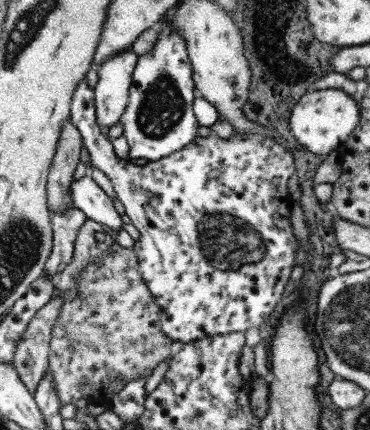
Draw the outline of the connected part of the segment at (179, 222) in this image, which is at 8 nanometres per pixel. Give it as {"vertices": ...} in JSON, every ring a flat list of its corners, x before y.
{"vertices":[[85,78,75,87,71,100,70,118,68,120,71,121,71,125,77,129,81,136,82,146,89,156,87,164,89,167,99,169,111,181,116,199,124,208,123,214,129,218,129,222,139,232,139,237,133,243,131,250,137,259,140,277,158,306,160,331,168,336,175,345,184,345,203,336,233,331,244,333,249,328,257,329,263,318,273,310,277,301,282,297,281,294,284,292,283,288,289,279,289,273,295,266,297,245,289,224,289,210,293,202,288,192,289,177,293,175,294,170,293,156,269,136,261,136,255,132,241,136,239,132,234,131,229,138,225,139,218,138,216,135,205,136,205,138,198,135,193,139,193,142,187,144,185,148,181,148,179,152,173,152,161,160,147,161,143,166,136,166,130,164,129,160,121,160,115,156,109,140,100,134,94,116,93,91,87,87]]}

